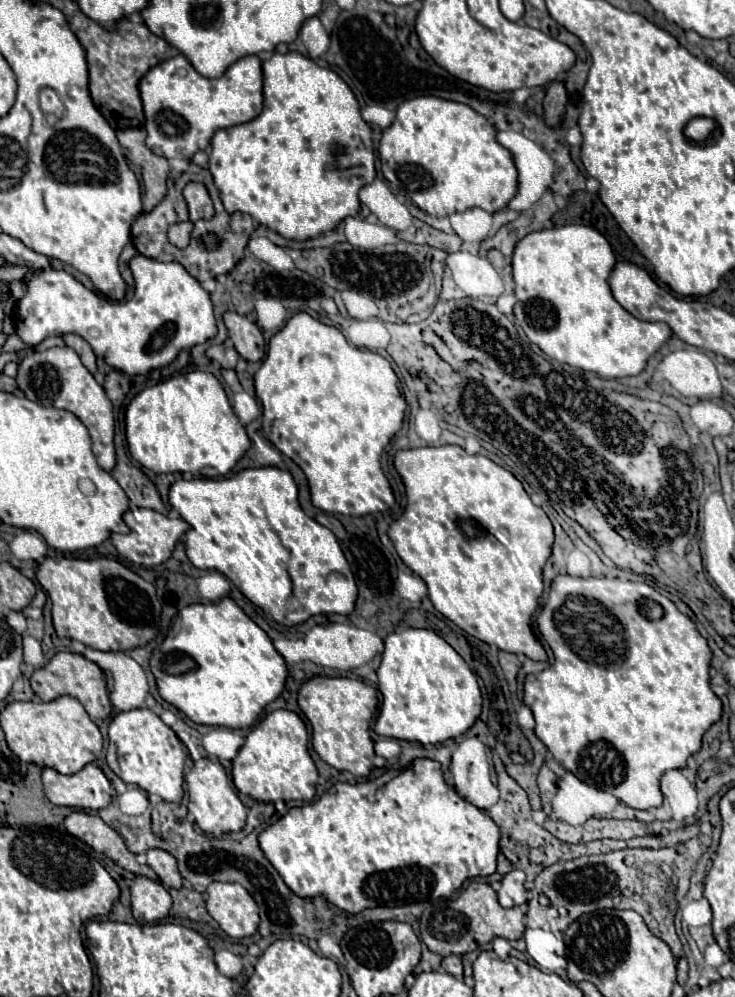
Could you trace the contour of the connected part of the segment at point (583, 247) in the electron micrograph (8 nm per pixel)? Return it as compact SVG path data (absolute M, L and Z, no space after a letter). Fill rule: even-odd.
M566 224L530 232L518 240L512 254L514 294L518 298L514 316L530 342L550 358L596 372L602 378L640 374L646 360L672 332L664 322L634 318L614 300L608 286L614 264L608 240L588 226Z

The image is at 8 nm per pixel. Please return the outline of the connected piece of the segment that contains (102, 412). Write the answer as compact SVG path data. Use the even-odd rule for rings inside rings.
M68 346L48 348L44 352L32 352L18 362L18 388L24 392L28 400L34 400L42 406L54 406L76 414L82 424L88 428L92 438L92 452L98 464L110 472L116 462L114 454L114 416L112 416L112 402L106 396L104 388L94 380L88 368L82 364L80 356Z

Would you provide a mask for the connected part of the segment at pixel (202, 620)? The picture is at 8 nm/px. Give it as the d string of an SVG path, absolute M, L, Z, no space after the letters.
M228 596L222 598L220 602L212 602L212 604L190 604L190 606L182 608L182 610L178 612L178 616L176 616L176 630L170 628L170 634L164 638L164 642L152 652L152 656L150 656L150 670L152 670L154 678L156 678L160 696L162 696L168 704L176 706L180 712L184 712L184 714L186 714L192 722L196 722L196 724L226 726L226 728L250 728L250 726L254 724L254 720L260 716L260 712L264 710L264 706L270 704L274 698L280 696L280 692L284 690L286 674L288 674L286 662L284 662L284 658L276 652L276 648L272 646L268 634L266 634L260 626L256 626L256 624L238 608L238 604L236 604L232 598L228 598Z

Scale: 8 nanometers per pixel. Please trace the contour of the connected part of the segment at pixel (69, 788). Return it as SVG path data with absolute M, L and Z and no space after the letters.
M86 764L78 774L70 776L44 768L42 784L46 798L58 806L100 810L112 800L112 786L96 764Z

